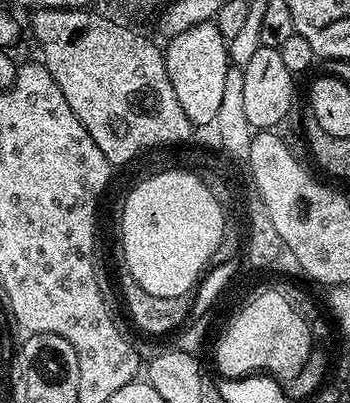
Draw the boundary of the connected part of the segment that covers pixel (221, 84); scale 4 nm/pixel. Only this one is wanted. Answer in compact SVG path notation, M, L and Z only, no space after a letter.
M214 22L193 25L193 29L185 29L185 33L170 36L168 47L165 47L167 72L169 81L173 85L173 93L177 93L177 101L181 103L181 109L185 109L185 117L196 128L214 124L217 117L217 109L221 105L221 96L225 94L225 77L229 66L227 54L228 40L223 38L221 32L215 27Z

